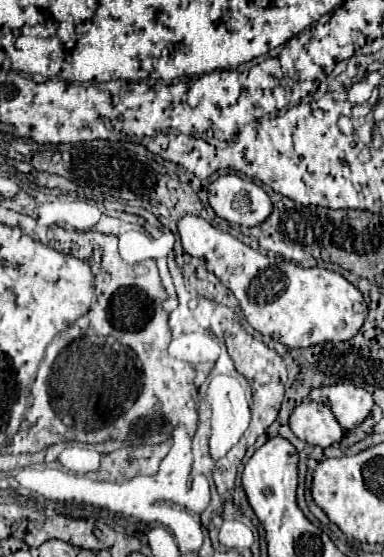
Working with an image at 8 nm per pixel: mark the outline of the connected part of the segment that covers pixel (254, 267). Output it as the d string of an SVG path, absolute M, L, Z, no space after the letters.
M199 216L179 220L183 250L203 258L207 268L229 286L239 300L245 320L261 334L279 340L287 348L309 348L323 342L351 340L367 318L363 294L341 274L325 268L303 268L277 256L267 256L239 242L235 236L213 228Z

